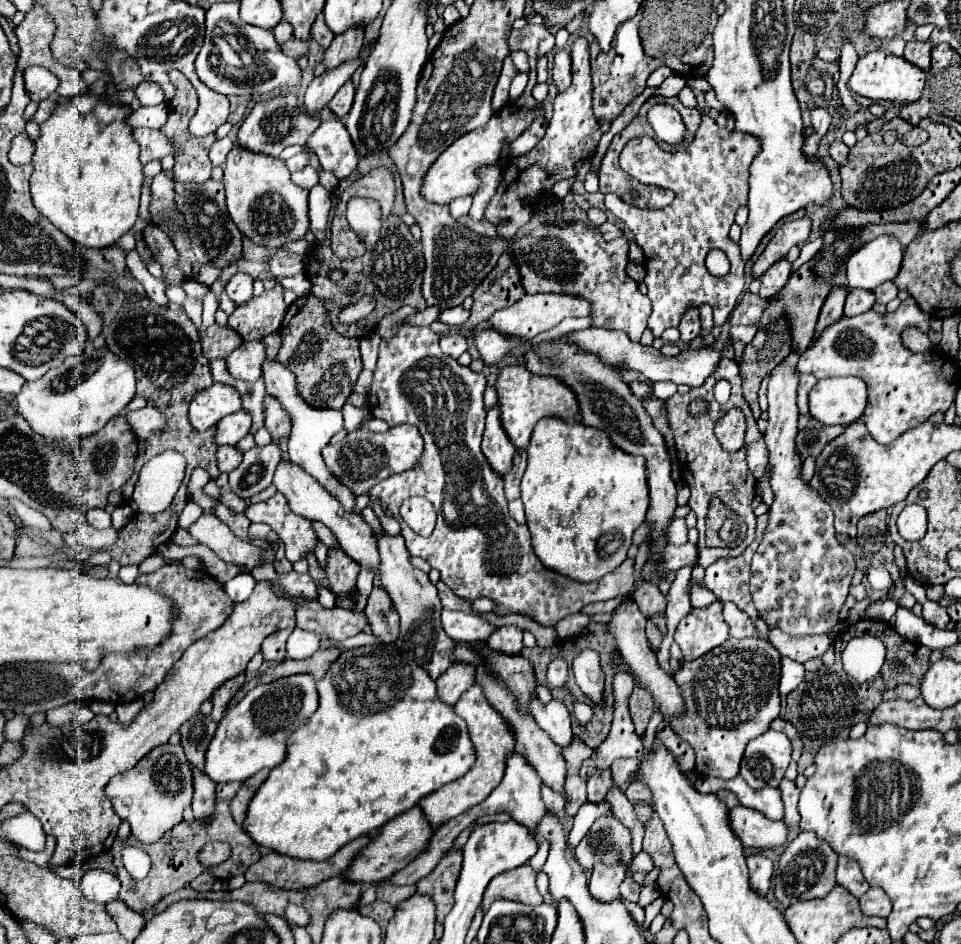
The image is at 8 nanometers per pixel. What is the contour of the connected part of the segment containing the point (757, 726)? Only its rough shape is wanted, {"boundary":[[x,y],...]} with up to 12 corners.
{"boundary":[[728,638],[674,680],[696,776],[730,780],[780,714],[780,654]]}

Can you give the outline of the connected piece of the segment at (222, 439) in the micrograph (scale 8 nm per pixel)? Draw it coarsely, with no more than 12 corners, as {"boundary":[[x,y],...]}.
{"boundary":[[248,412],[216,426],[216,446],[236,446],[250,430]]}

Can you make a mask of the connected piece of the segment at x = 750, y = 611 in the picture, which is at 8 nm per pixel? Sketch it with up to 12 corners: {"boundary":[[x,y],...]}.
{"boundary":[[768,514],[756,519],[756,540],[738,558],[706,568],[702,586],[718,600],[758,616],[748,580]]}

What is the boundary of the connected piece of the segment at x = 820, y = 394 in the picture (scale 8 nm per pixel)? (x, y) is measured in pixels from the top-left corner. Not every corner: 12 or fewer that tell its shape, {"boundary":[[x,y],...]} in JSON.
{"boundary":[[824,378],[810,416],[848,426],[866,408],[860,378]]}

